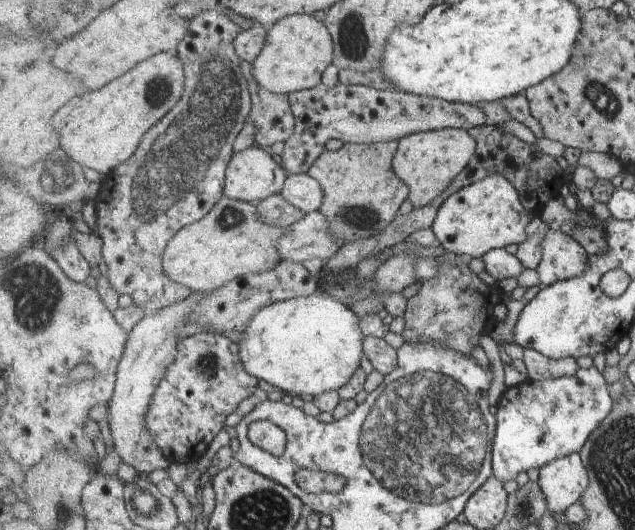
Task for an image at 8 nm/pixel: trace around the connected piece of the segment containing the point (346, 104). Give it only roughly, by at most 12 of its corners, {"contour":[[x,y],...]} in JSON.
{"contour":[[361,84],[289,96],[282,166],[353,144],[489,124],[481,105]]}

